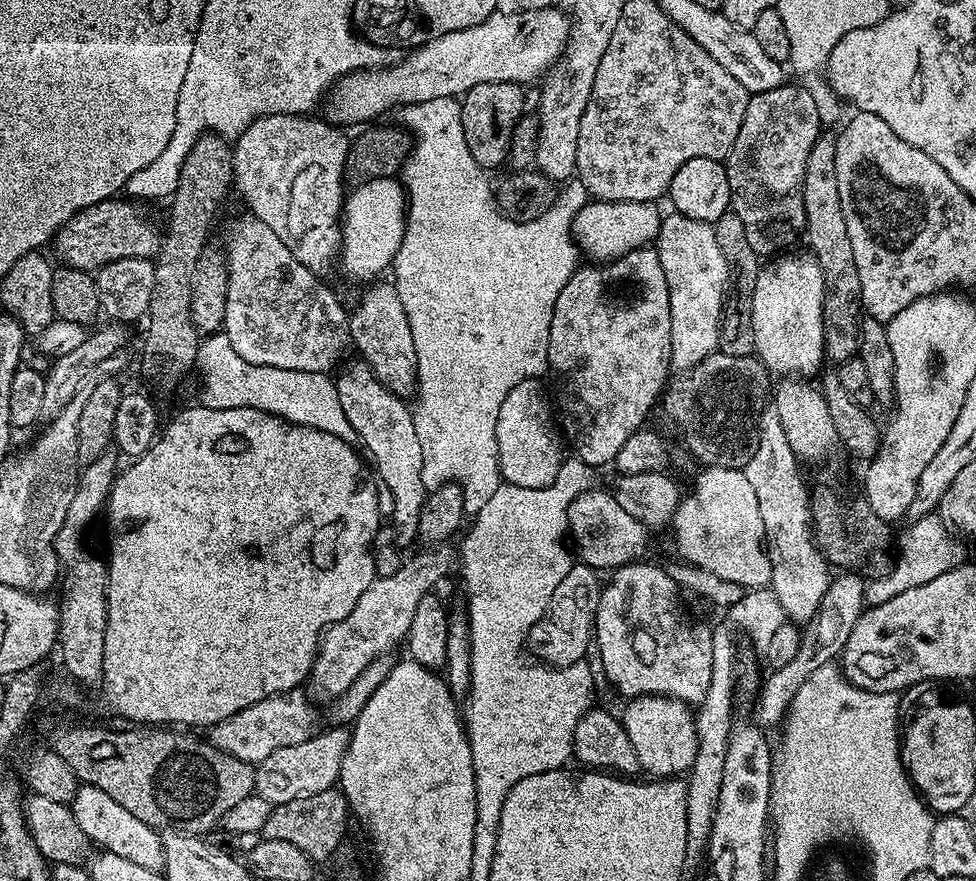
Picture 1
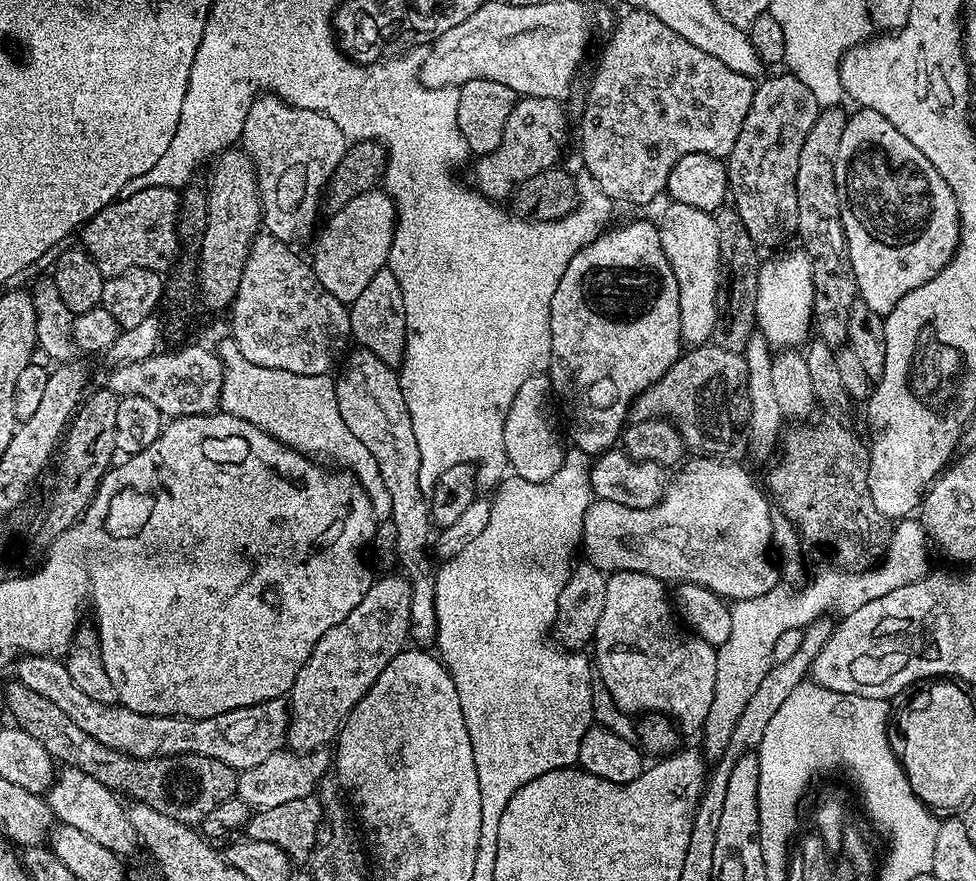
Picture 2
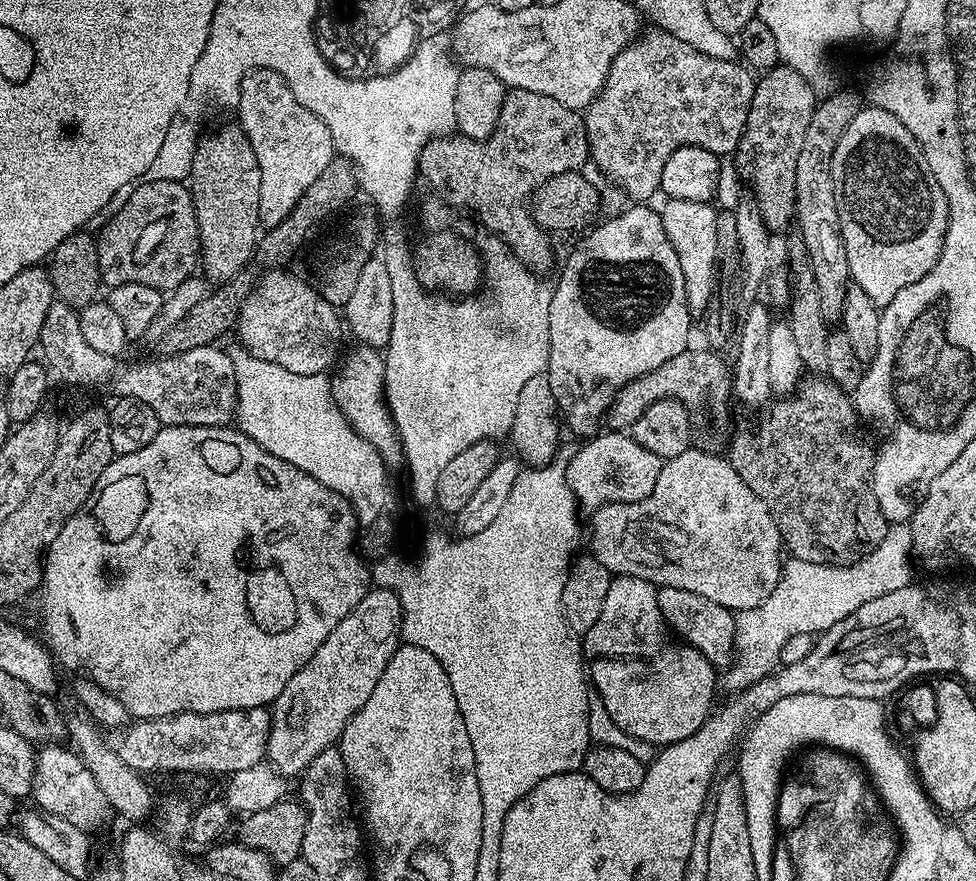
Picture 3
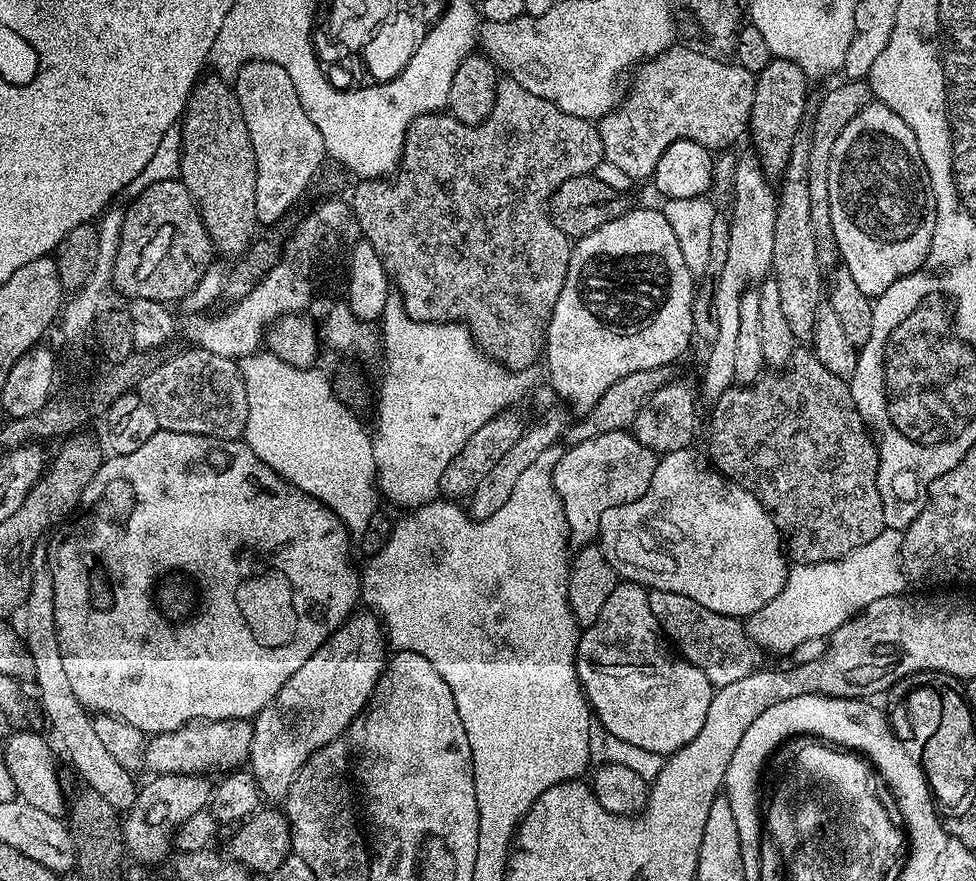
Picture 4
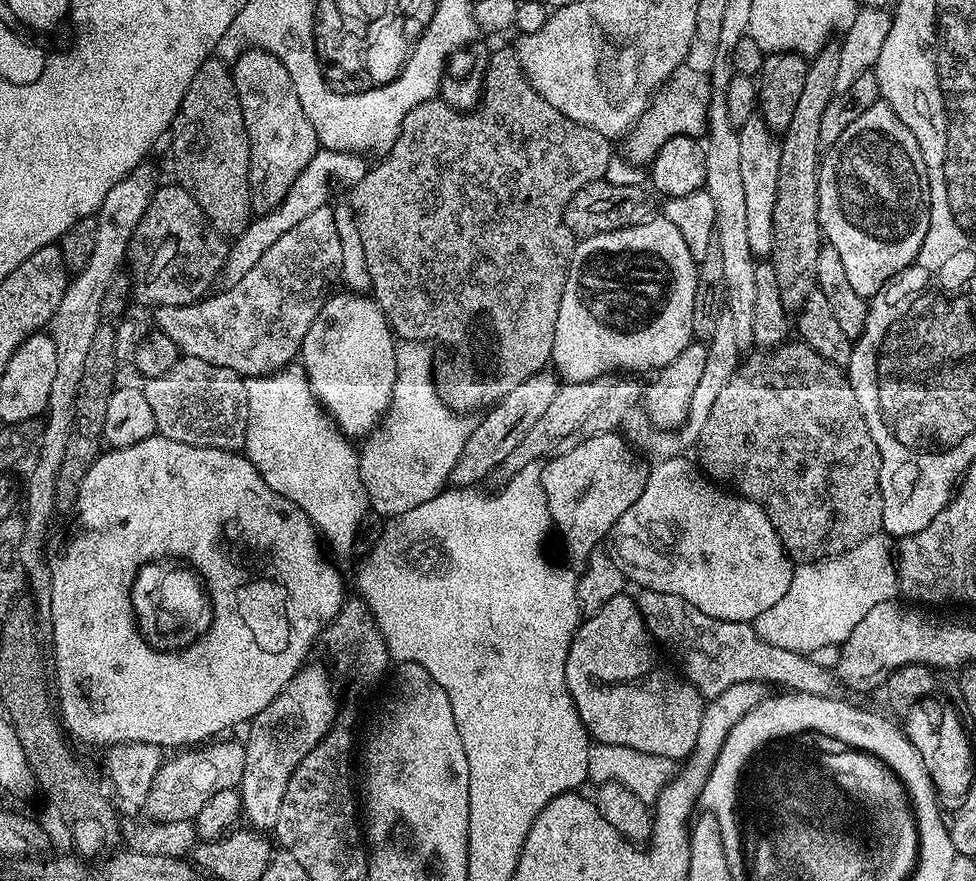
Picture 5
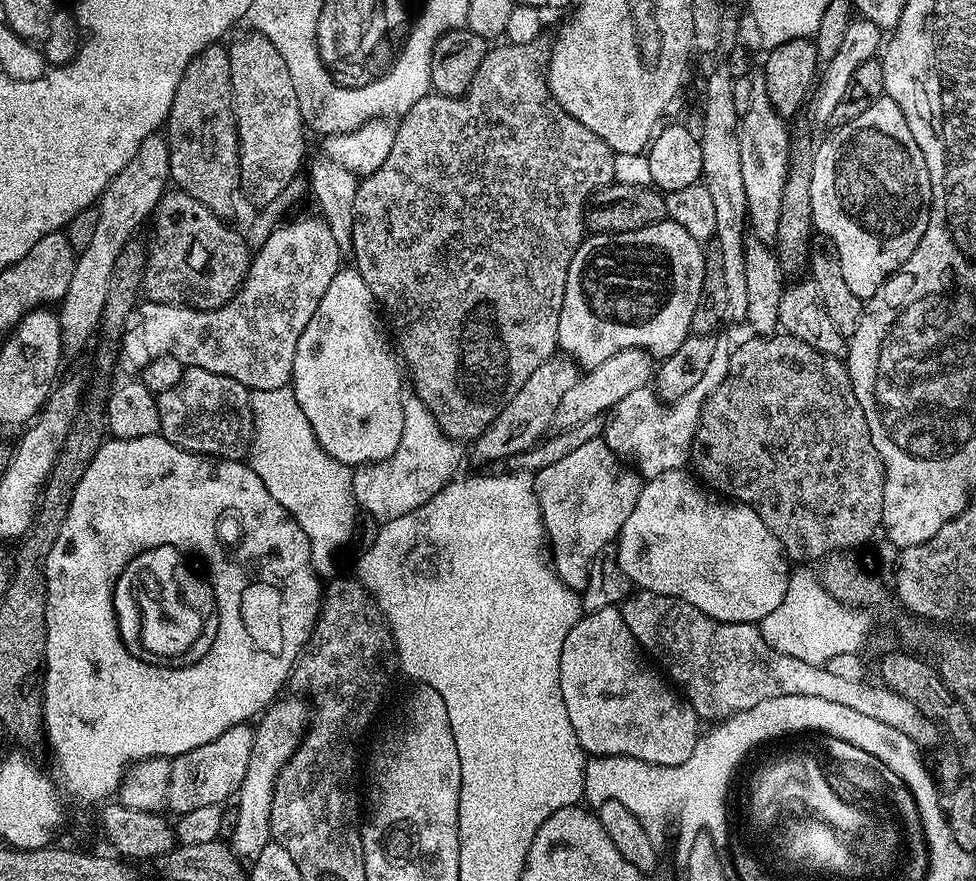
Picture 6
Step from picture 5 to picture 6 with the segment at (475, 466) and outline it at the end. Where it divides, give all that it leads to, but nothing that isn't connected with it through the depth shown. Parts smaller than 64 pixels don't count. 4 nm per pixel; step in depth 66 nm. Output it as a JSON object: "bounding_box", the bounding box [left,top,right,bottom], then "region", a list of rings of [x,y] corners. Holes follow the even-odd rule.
{"bounding_box":[471,354,578,464],"region":[[[563,354],[551,356],[530,378],[526,378],[526,386],[506,402],[502,414],[490,422],[490,426],[481,436],[471,441],[472,456],[482,463],[488,464],[491,460],[504,460],[524,452],[527,448],[533,448],[544,439],[546,433],[553,427],[558,402],[566,395],[566,390],[574,386],[578,375],[578,365],[575,360],[569,360]]]}

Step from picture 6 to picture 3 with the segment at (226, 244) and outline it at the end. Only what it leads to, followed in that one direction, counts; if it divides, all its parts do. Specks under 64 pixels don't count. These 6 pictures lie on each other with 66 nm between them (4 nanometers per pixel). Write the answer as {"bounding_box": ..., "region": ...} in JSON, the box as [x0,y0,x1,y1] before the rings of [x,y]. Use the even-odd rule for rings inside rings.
{"bounding_box":[96,180,200,294],"region":[[[144,180],[131,189],[130,195],[132,197],[117,210],[116,217],[96,236],[103,287],[109,290],[127,283],[138,283],[168,294],[192,278],[200,264],[200,231],[189,185],[179,180]]]}

